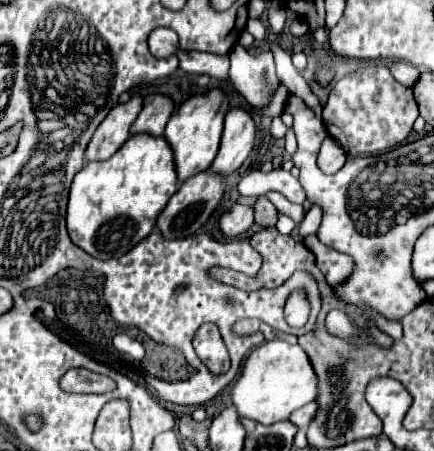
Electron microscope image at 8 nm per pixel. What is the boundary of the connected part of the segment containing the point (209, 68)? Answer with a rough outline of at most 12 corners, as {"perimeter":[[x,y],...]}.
{"perimeter":[[179,51],[187,73],[229,79],[229,55]]}

